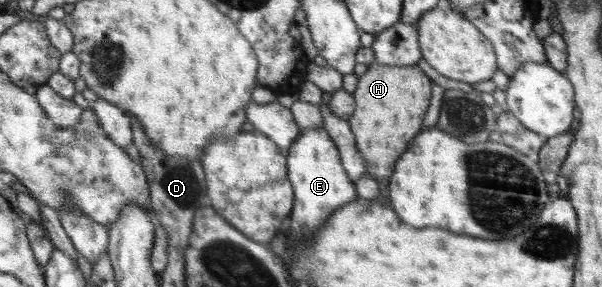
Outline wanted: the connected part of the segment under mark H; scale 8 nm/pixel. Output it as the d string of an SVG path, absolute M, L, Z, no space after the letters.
M375 62L358 76L352 95L357 107L349 123L366 160L366 172L377 182L387 182L394 172L394 164L413 142L414 136L419 134L417 130L421 128L433 95L432 80L417 64L393 66Z

